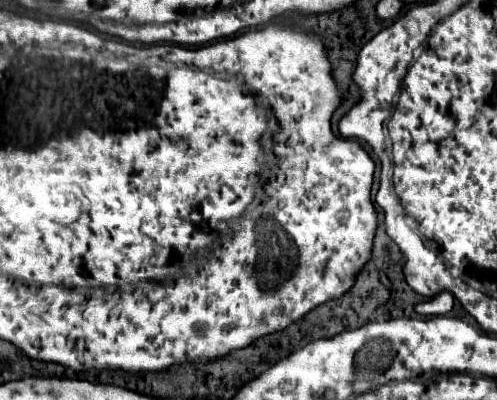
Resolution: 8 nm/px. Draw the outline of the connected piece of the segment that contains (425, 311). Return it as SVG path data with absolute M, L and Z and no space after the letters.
M444 291L444 293L440 293L440 295L436 295L436 297L428 299L428 301L418 303L418 305L414 307L414 311L416 311L418 315L422 315L422 317L446 315L446 313L452 309L452 301L454 301L454 297L452 297L448 291Z

